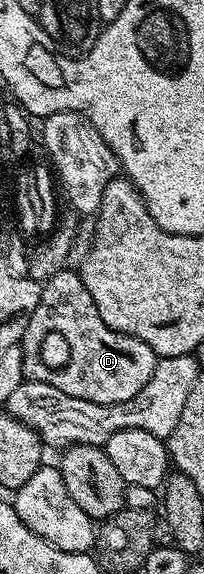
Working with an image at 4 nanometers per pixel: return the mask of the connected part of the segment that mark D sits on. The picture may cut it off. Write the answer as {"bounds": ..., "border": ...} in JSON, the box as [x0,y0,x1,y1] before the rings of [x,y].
{"bounds":[20,271,159,404],"border":[[[77,271],[56,274],[42,284],[42,293],[26,320],[20,341],[22,370],[31,380],[48,382],[72,398],[84,398],[97,404],[123,404],[152,378],[159,356],[140,338],[108,327],[92,302]]]}

